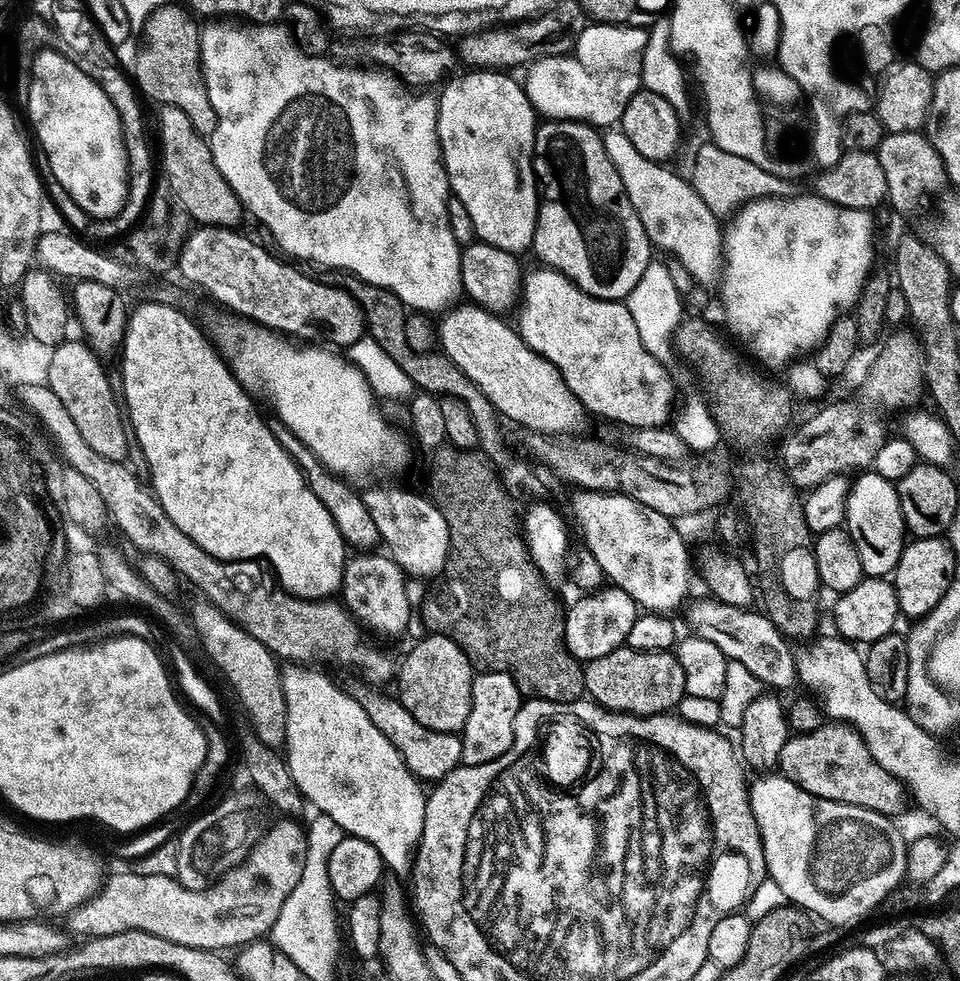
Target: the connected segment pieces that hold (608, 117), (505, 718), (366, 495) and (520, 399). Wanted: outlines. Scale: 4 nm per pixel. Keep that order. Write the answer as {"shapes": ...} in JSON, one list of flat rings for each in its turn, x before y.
{"shapes":[[[592,22,585,25,585,28,578,36,573,50,564,53,562,56,541,56,536,61,532,61,527,67,526,78,524,77,523,86,527,97,530,98,532,107,545,119,551,120,583,120,586,124,591,124,595,128,610,128,619,123,622,114,625,112,626,104,634,93,638,92,643,84,641,82,642,54,645,52,646,42,648,41,647,31,642,27,636,28,634,24,601,24]],[[481,671,472,677,470,718,466,718,466,726,460,736,462,761,470,766,494,762,494,758,502,758,502,754,510,750,510,742,514,742,514,718,522,703,522,694,510,673,488,671]],[[372,488,363,493,363,498,366,510,370,510,370,518,374,518,378,526,380,544,388,547,385,548,387,555,405,574,428,580,443,573,450,546,450,530,446,518,442,518,427,495,419,496,404,488]],[[471,302,445,311,442,319,438,324,438,344,443,355,451,358,464,371,466,378,490,398,503,419,505,416,529,428,527,431,532,434,564,438,577,431,576,427,586,419,584,407,570,386,566,386,557,368,538,355,521,338,519,331,504,321,507,319]]]}

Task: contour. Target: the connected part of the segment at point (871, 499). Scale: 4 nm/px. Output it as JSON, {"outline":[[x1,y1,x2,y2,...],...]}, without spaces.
{"outline":[[873,470,861,471,857,476,860,477,851,481,848,490,844,515,846,531,854,542,854,550,858,550,858,562,862,562,865,577,888,578,895,573,906,543,906,529,902,506,898,506,896,485]]}

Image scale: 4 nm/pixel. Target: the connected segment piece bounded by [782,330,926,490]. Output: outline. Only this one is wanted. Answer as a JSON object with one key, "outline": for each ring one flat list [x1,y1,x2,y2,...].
{"outline":[[912,330,896,332,890,336,879,345,880,353,873,358,856,396,826,405,801,428,793,427,783,437,782,467,797,489,811,490,826,478,849,473,850,468,864,470,872,466,878,450,882,449,890,436,884,419,895,412,903,413,919,405,916,403,920,395,923,397,926,392,923,343]]}

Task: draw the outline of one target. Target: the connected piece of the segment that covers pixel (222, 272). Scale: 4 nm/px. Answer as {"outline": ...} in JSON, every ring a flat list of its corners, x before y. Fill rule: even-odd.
{"outline":[[200,226,185,238,178,272,202,291,209,292,218,303,225,304,229,313,245,316,255,324,289,337,307,337,304,335,308,328,313,328,329,340,325,340,329,345,340,350,348,349,363,338,366,334,364,312,345,288,335,288,302,274,295,263,276,256,271,256,262,245,255,244,236,228]]}

